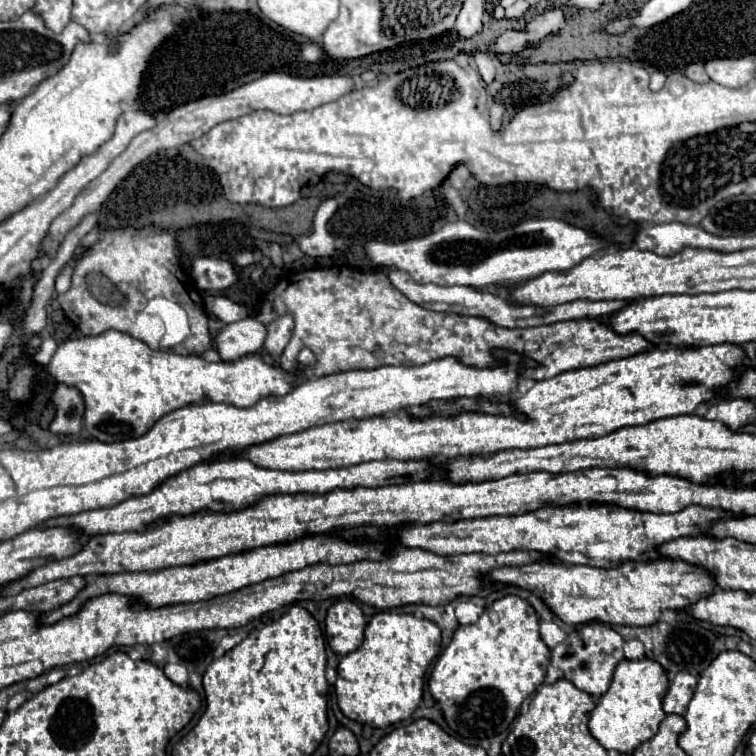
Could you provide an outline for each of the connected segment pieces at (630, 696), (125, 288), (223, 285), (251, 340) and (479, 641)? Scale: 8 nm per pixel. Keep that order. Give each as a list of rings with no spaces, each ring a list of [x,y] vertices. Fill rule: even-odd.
[[[624,659],[622,663],[618,663],[614,671],[610,689],[598,699],[590,715],[590,721],[588,721],[590,733],[604,749],[632,753],[638,745],[642,745],[644,741],[656,735],[660,721],[666,717],[662,709],[662,699],[666,691],[668,691],[668,677],[658,661]]]
[[[152,227],[140,231],[106,231],[104,237],[94,243],[76,263],[70,289],[56,299],[66,317],[80,329],[82,335],[98,335],[106,329],[116,329],[142,339],[152,350],[163,350],[160,349],[160,341],[166,333],[166,325],[158,315],[152,313],[152,309],[146,307],[156,297],[176,301],[186,309],[190,319],[192,335],[169,350],[180,355],[202,355],[204,351],[212,349],[208,315],[204,313],[202,297],[194,291],[192,281],[182,273],[176,257],[176,239],[168,231]]]
[[[196,257],[192,275],[200,291],[222,291],[238,281],[238,271],[232,263],[216,257]]]
[[[246,317],[226,325],[216,337],[216,349],[224,361],[236,361],[244,355],[258,353],[266,339],[266,325]]]
[[[506,595],[486,607],[476,623],[458,627],[432,667],[428,689],[456,735],[488,739],[506,731],[522,701],[544,683],[548,661],[550,649],[540,639],[534,609],[524,599]]]

